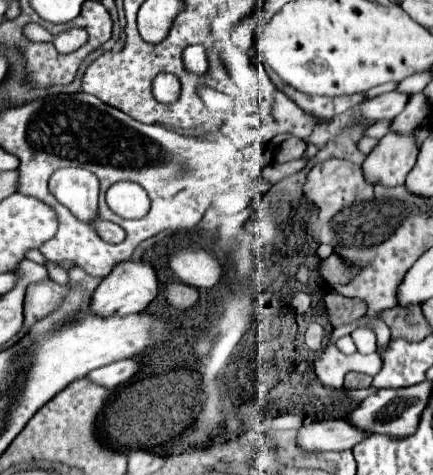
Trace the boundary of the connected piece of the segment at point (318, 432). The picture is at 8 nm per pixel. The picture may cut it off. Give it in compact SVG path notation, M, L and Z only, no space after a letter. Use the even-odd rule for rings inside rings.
M315 420L303 424L295 434L295 444L307 452L321 450L351 450L365 436L349 428L345 420Z

